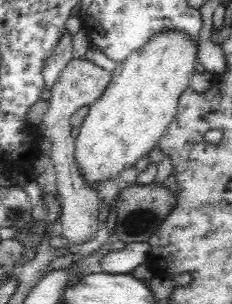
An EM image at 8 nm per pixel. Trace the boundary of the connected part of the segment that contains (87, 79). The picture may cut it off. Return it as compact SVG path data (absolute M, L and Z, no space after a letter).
M72 59L68 66L61 72L59 79L52 87L52 96L48 99L49 107L42 121L37 125L37 131L41 136L49 137L53 143L53 149L49 155L55 165L58 198L62 205L63 237L69 242L81 245L95 239L95 235L101 228L99 221L100 203L97 198L97 189L91 190L91 186L81 178L79 168L73 160L75 138L70 134L73 127L70 125L71 116L80 107L93 103L106 90L112 78L112 72L103 69L91 60Z

